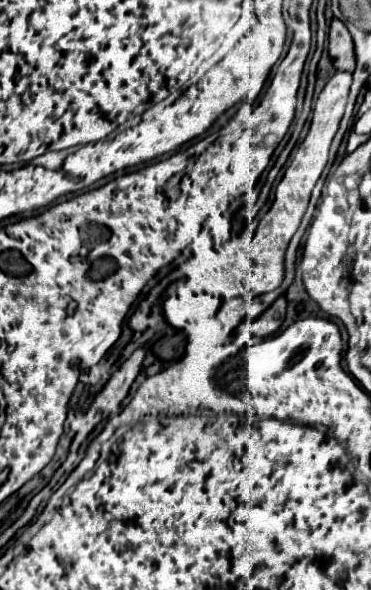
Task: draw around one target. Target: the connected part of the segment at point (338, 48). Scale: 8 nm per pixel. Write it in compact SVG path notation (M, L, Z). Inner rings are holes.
M333 18L329 30L329 56L337 70L347 70L347 72L355 70L355 52L351 44L351 34L345 28L345 24L337 18Z

